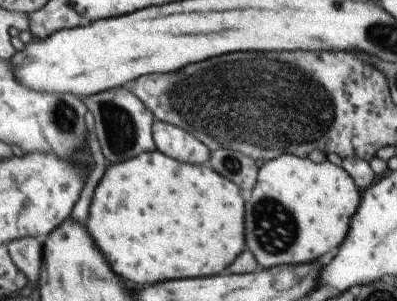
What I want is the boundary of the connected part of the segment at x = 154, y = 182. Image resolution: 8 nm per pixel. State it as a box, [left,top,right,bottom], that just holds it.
[86,150,244,285]

